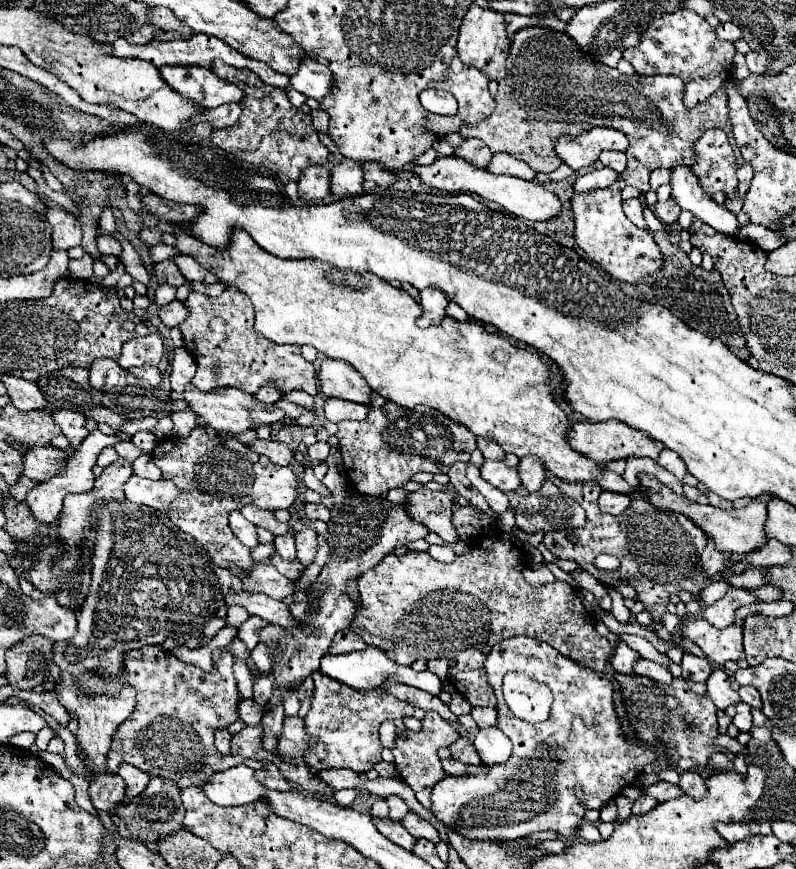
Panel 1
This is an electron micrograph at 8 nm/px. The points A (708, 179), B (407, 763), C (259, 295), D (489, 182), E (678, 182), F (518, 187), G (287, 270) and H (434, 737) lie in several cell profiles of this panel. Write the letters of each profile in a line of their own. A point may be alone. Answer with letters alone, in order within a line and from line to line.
A
B H
C G
D F
E

